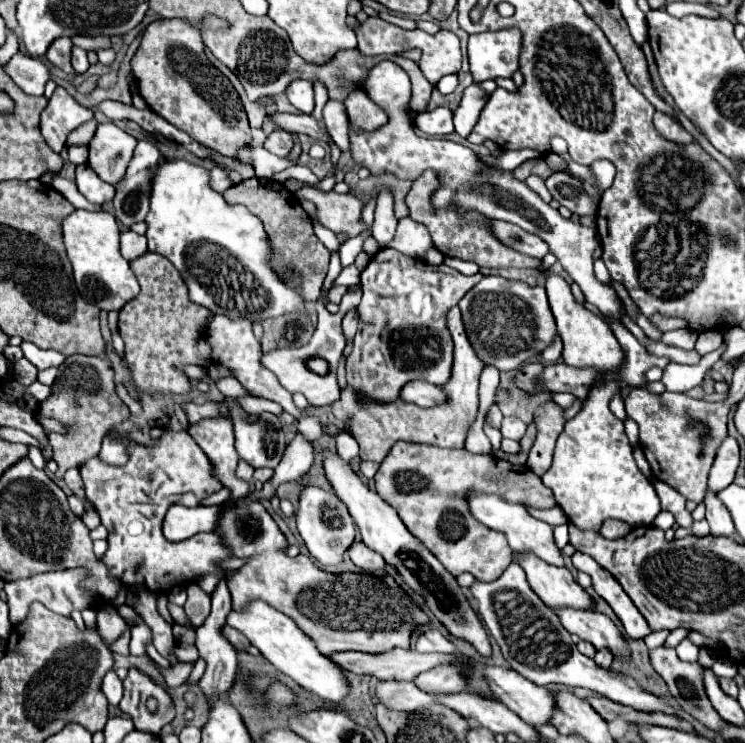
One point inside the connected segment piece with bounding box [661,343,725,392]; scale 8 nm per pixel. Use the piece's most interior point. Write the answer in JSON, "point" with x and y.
{"point":[677,377]}

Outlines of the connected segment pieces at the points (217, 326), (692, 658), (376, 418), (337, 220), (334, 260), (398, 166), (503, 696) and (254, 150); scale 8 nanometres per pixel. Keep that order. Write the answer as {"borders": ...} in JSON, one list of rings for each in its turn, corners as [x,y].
{"borders":[[[[215,316],[209,330],[205,332],[205,340],[209,340],[211,348],[213,348],[213,360],[231,368],[233,370],[233,376],[247,388],[253,392],[253,396],[259,396],[259,398],[267,398],[267,400],[273,400],[277,404],[283,406],[285,412],[293,414],[295,418],[301,414],[293,400],[291,400],[291,394],[279,384],[279,380],[275,378],[275,374],[271,374],[263,364],[261,364],[261,344],[257,342],[257,338],[253,336],[253,328],[251,328],[251,322],[247,322],[245,318],[243,320],[229,320],[225,316]]],[[[683,640],[679,646],[677,646],[677,656],[681,658],[681,660],[689,660],[689,662],[697,662],[697,658],[699,658],[699,648],[695,646],[695,644],[691,644],[689,640]]],[[[457,306],[449,310],[447,318],[447,328],[453,336],[455,344],[455,362],[451,368],[451,378],[443,390],[447,390],[447,402],[443,406],[433,406],[433,408],[421,408],[415,404],[407,404],[401,400],[395,400],[391,404],[379,404],[379,402],[355,402],[355,392],[351,388],[345,388],[341,392],[341,398],[331,406],[333,414],[337,420],[351,420],[349,434],[359,442],[361,446],[361,460],[373,460],[373,462],[383,462],[383,458],[389,454],[391,446],[397,440],[405,442],[421,442],[421,444],[435,444],[441,448],[463,448],[467,432],[471,424],[477,418],[477,408],[479,408],[479,398],[477,398],[477,388],[479,388],[479,374],[483,370],[483,362],[477,358],[473,352],[465,328],[461,322],[461,312]]],[[[301,186],[293,192],[299,200],[311,200],[317,204],[317,216],[323,226],[327,226],[333,232],[345,232],[349,236],[357,236],[359,232],[367,230],[367,226],[361,220],[363,204],[351,194],[335,194],[331,192],[319,192],[313,186]]],[[[334,252],[331,254],[328,273],[322,286],[322,289],[327,290],[324,290],[323,293],[328,293],[328,290],[333,286],[334,280],[339,276],[341,271],[339,252]]],[[[379,62],[371,70],[367,70],[367,78],[363,80],[363,90],[387,116],[389,122],[377,130],[353,130],[349,124],[349,140],[351,140],[351,156],[357,164],[367,168],[373,176],[391,174],[399,180],[415,182],[421,178],[425,170],[435,170],[439,174],[439,190],[431,194],[431,204],[439,210],[455,210],[457,214],[465,214],[467,210],[481,212],[489,218],[499,218],[521,226],[523,230],[539,236],[549,244],[549,250],[557,254],[557,260],[565,268],[565,272],[579,284],[587,302],[595,304],[605,316],[621,322],[623,302],[617,292],[599,282],[593,272],[593,252],[599,246],[599,234],[595,228],[587,228],[575,224],[559,214],[559,210],[551,208],[541,200],[537,192],[533,192],[525,182],[517,180],[511,170],[497,170],[477,158],[477,154],[461,144],[439,138],[425,138],[415,134],[415,124],[409,112],[411,100],[411,80],[407,72],[393,62]]],[[[487,666],[485,676],[493,694],[527,724],[551,724],[555,700],[553,692],[547,686],[539,686],[515,670],[501,666]]],[[[257,146],[243,148],[239,152],[239,158],[243,162],[253,164],[253,168],[257,172],[257,178],[273,178],[277,172],[283,172],[285,168],[289,168],[289,166],[295,164],[295,160],[285,160],[285,158],[273,156],[265,148],[257,148]]]]}

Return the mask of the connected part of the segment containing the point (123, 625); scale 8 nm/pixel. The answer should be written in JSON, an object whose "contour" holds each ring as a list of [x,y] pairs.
{"contour":[[[101,606],[97,610],[97,632],[99,636],[103,636],[105,644],[111,646],[123,632],[127,630],[127,622],[119,616],[115,606]]]}

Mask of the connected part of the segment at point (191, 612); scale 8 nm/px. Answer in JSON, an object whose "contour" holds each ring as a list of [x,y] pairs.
{"contour":[[[191,582],[187,588],[187,602],[185,602],[185,614],[189,616],[193,628],[201,626],[205,622],[205,618],[209,616],[211,612],[211,596],[195,582]]]}

